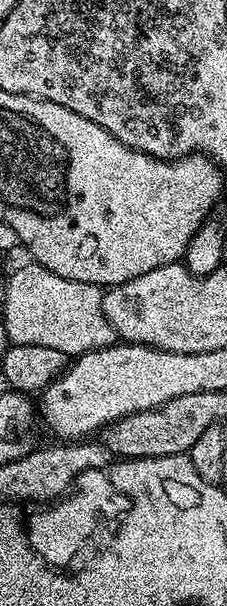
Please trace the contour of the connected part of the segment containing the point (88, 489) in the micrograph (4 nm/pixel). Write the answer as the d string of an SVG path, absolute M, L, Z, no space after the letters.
M89 466L85 472L80 472L71 485L71 492L67 493L64 497L59 499L57 503L58 508L54 510L42 510L36 518L36 532L35 530L29 531L28 541L31 546L35 548L37 554L49 565L56 568L68 563L82 548L82 546L89 540L93 534L98 516L102 513L106 516L125 515L131 509L131 502L120 490L116 490L111 480L111 475L96 466Z

